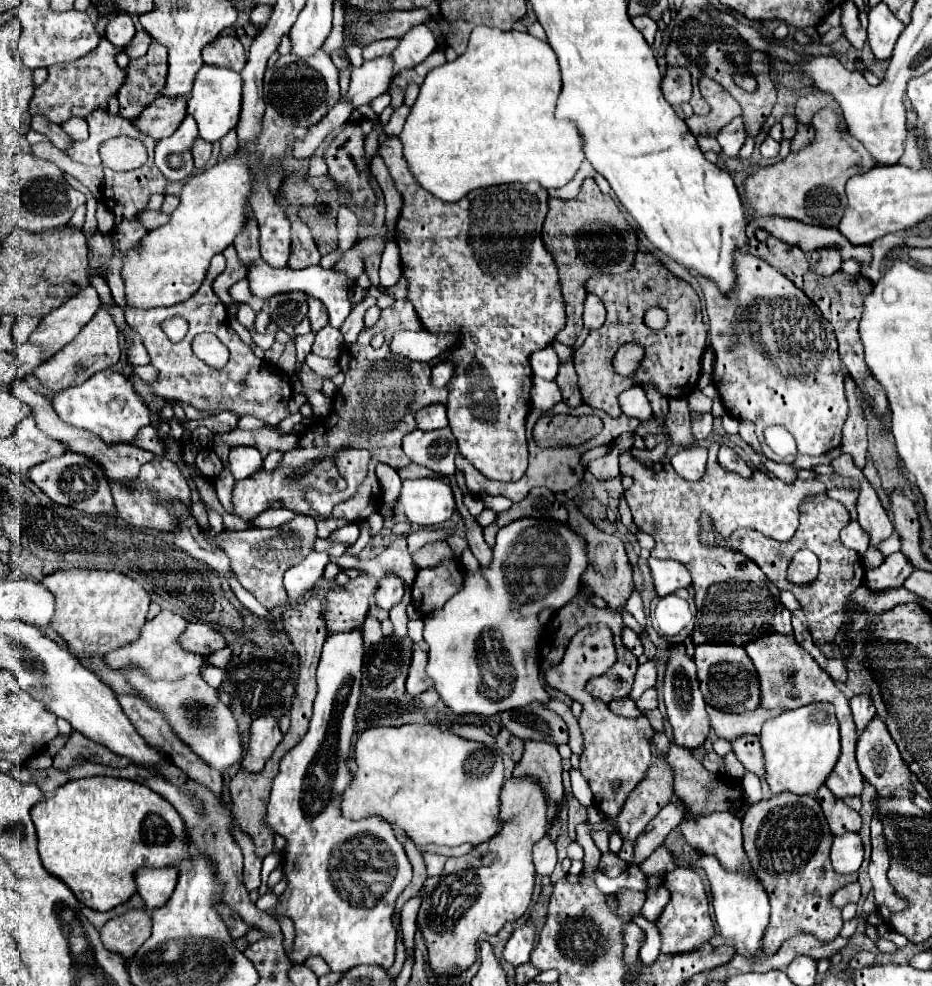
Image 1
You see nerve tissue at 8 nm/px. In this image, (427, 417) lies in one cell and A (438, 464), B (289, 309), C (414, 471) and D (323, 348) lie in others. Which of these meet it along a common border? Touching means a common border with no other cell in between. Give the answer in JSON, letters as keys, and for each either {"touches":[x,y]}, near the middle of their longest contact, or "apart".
{"A":{"touches":[428,430]},"B":"apart","C":"apart","D":"apart"}

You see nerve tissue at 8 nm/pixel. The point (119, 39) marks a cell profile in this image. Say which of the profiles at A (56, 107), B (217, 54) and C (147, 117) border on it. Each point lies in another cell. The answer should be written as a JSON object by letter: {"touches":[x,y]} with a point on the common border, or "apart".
{"A":{"touches":[114,45]},"B":"apart","C":"apart"}

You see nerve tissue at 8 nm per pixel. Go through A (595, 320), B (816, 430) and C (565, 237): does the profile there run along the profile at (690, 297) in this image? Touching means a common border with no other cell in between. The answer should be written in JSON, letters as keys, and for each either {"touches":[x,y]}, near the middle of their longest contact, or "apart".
{"A":{"touches":[604,308]},"B":{"touches":[707,334]},"C":{"touches":[610,273]}}

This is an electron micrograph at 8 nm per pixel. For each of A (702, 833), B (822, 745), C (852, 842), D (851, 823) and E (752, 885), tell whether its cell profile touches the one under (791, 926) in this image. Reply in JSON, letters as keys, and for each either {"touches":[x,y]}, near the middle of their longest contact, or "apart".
{"A":{"touches":[743,848]},"B":{"touches":[794,793]},"C":{"touches":[832,865]},"D":{"touches":[824,815]},"E":{"touches":[769,908]}}

